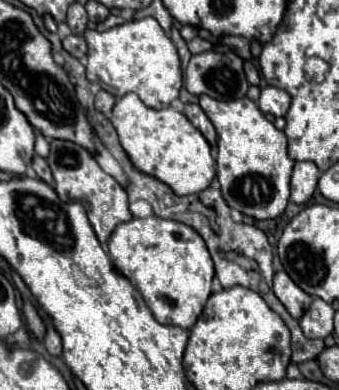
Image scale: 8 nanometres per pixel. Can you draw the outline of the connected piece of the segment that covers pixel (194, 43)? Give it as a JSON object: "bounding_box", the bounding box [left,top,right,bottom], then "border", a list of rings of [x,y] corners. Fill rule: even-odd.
{"bounding_box":[188,36,213,54],"border":[[[197,36],[196,38],[188,42],[188,48],[192,54],[199,54],[211,50],[213,48],[213,45],[208,40]]]}

